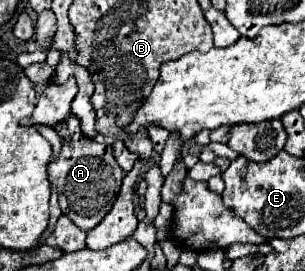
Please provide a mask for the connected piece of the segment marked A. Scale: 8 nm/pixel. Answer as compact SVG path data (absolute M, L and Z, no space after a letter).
M70 116L66 120L66 126L70 126L72 140L64 142L60 156L48 164L48 176L50 176L50 182L56 184L58 188L62 214L68 216L78 228L88 232L94 226L98 226L114 206L124 174L122 174L122 168L114 162L112 146L100 144L96 140L88 140L80 132L80 122L76 116Z

